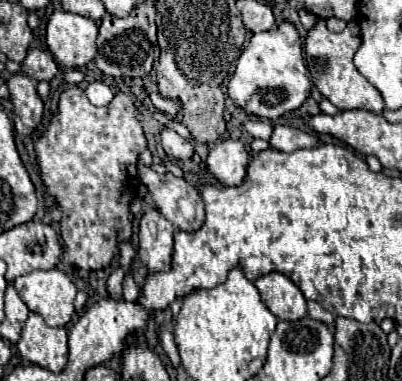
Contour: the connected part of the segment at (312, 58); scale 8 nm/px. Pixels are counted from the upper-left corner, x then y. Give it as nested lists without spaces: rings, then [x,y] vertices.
[[[320,18],[306,34],[306,62],[308,70],[312,74],[312,82],[320,90],[324,98],[328,98],[338,110],[372,110],[380,114],[384,110],[384,100],[380,92],[356,70],[352,64],[352,58],[360,46],[360,26],[352,20],[342,32],[330,32],[326,28],[326,22]]]

